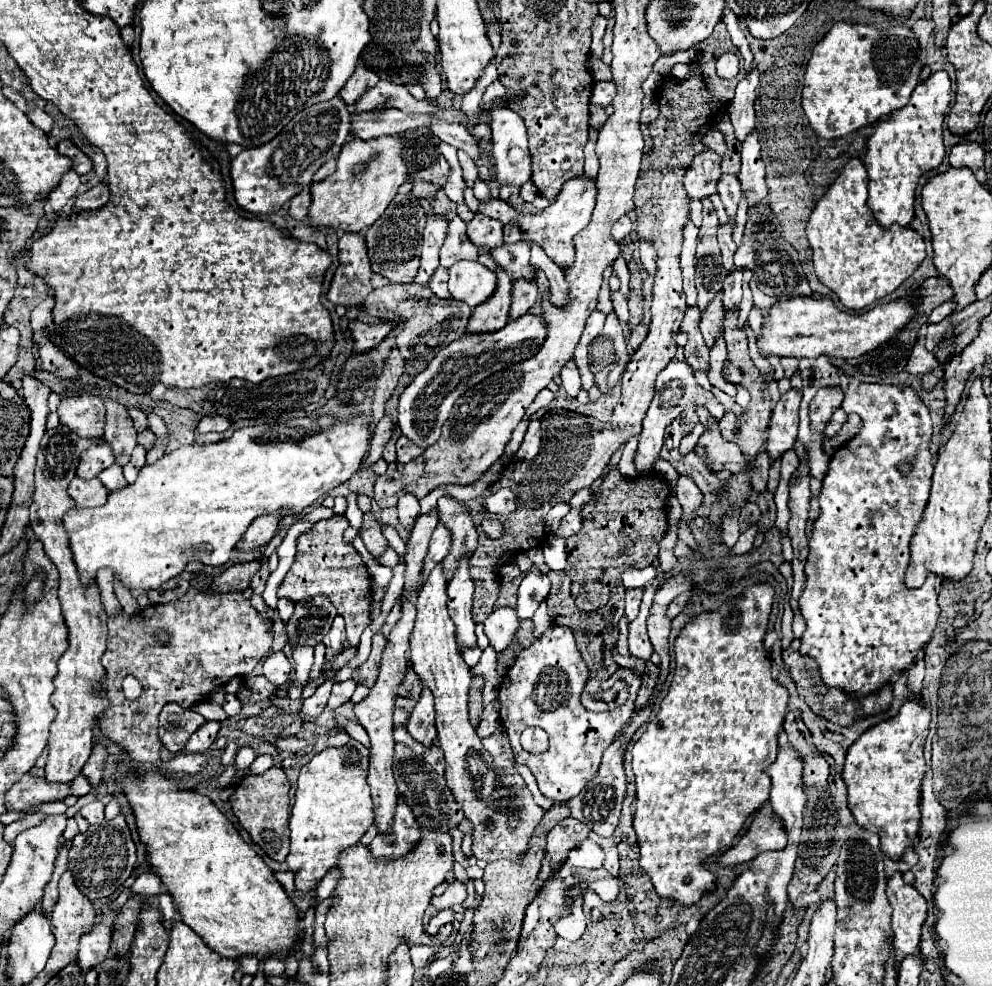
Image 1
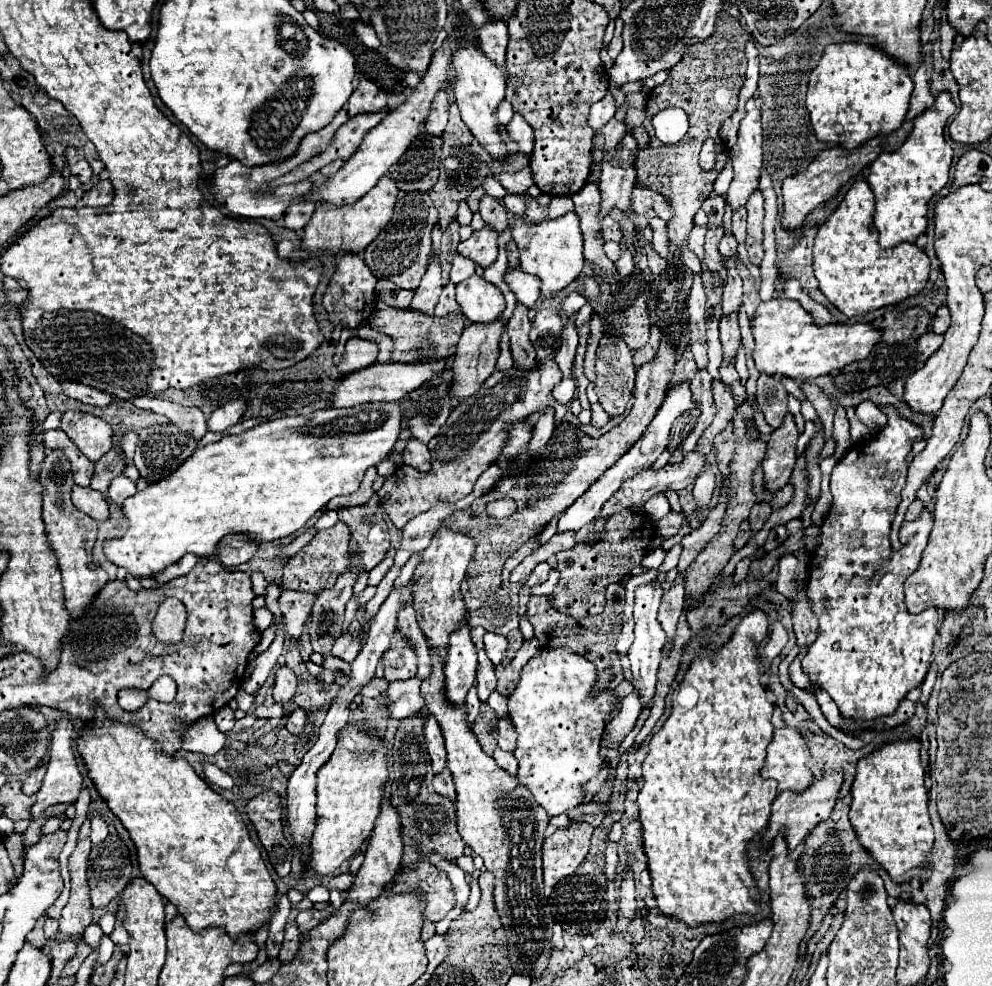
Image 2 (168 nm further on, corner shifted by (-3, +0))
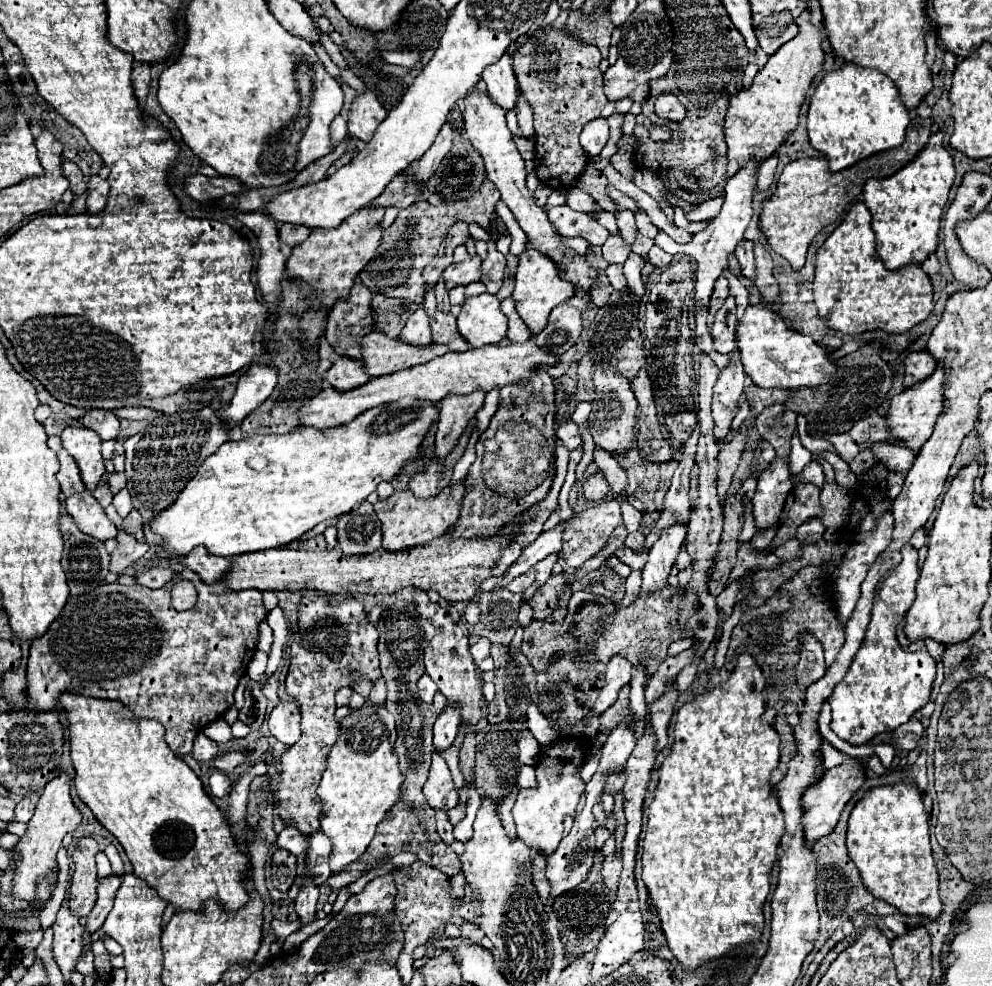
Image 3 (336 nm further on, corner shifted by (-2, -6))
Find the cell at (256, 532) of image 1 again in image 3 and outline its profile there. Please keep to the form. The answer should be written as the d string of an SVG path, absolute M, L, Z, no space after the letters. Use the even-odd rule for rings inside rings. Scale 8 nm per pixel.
M197 546L197 550L191 550L185 556L185 566L197 572L207 584L221 580L229 572L229 560L211 554L209 550L205 550L205 546Z

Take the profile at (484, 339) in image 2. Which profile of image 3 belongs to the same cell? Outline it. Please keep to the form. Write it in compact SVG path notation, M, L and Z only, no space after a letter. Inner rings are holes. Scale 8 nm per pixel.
M473 390L471 394L449 394L447 398L441 400L435 434L435 454L439 460L443 460L455 448L469 420L483 406L483 400L485 400L483 390Z

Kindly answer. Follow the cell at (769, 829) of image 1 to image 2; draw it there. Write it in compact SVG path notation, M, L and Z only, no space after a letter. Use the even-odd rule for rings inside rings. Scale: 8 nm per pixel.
M830 772L830 774L824 774L820 778L814 778L814 782L810 784L810 788L806 788L806 792L780 792L772 804L772 816L770 816L770 824L768 824L768 832L764 836L764 844L770 846L772 840L784 832L786 834L786 844L790 850L794 850L798 844L802 844L810 832L820 824L824 822L834 804L836 804L836 798L838 798L838 792L840 792L840 786L842 786L842 772Z

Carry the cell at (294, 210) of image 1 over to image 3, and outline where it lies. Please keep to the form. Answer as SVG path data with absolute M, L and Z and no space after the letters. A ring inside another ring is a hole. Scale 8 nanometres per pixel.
M279 224L279 238L289 246L297 246L299 242L307 240L309 234L311 234L311 228L305 228L299 224Z

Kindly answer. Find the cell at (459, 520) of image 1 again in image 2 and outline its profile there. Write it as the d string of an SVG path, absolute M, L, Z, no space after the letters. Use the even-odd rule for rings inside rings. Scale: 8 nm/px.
M440 528L438 534L430 540L430 546L422 552L420 564L414 570L414 610L418 624L428 640L428 646L438 652L442 664L446 664L446 648L450 642L450 632L462 626L462 620L468 620L468 610L460 594L460 582L466 574L466 568L474 554L474 540L466 534Z

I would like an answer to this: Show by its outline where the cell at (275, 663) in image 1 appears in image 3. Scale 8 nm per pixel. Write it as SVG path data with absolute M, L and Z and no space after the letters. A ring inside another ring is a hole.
M281 700L269 714L269 730L285 746L291 746L301 736L299 720L301 720L301 714L297 704Z

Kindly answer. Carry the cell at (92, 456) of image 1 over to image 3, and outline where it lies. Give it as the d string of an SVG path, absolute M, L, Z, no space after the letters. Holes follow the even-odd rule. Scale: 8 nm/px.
M65 448L59 450L59 472L57 472L57 480L61 484L61 492L63 496L71 496L71 494L81 494L85 492L85 484L81 480L81 472L77 468L77 462L69 456L69 452Z

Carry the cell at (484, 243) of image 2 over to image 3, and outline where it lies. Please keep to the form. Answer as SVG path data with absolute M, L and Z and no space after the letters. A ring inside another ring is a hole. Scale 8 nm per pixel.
M475 254L463 262L453 262L451 266L447 266L443 272L443 280L445 280L447 288L477 282L481 278L481 264L483 264L483 260L479 258L479 254Z

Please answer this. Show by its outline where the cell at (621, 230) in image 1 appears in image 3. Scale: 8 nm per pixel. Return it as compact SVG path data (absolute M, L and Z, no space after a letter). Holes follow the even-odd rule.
M567 204L549 208L547 216L561 236L583 236L593 246L603 246L609 238L607 228L603 228L597 220L589 218L587 214L571 210Z

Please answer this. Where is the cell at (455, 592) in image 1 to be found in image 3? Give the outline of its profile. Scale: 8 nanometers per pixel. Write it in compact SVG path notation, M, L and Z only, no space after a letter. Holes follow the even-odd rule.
M449 702L433 726L433 744L437 750L443 752L453 744L459 724L461 724L461 706L457 702Z

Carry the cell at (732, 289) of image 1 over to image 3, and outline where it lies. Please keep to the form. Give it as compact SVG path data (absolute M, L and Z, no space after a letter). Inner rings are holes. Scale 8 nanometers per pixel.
M735 348L731 354L729 364L719 372L719 380L713 388L713 420L715 420L715 438L723 440L731 428L731 422L737 414L737 400L743 392L745 372L741 364L741 352Z

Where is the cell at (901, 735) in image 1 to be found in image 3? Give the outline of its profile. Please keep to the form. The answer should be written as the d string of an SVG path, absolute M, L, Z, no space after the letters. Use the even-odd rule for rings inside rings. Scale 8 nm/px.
M901 780L897 784L871 788L851 810L847 828L847 850L873 896L887 900L901 914L925 914L929 918L937 918L937 914L941 912L941 900L937 890L937 866L931 856L929 844L929 814L923 806L921 792L915 782Z

